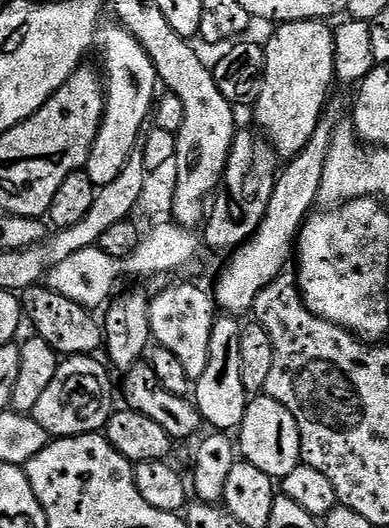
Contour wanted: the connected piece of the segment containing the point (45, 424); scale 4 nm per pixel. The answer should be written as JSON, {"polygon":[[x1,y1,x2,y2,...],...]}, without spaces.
{"polygon":[[68,356,61,361,58,372,54,372,54,380,50,380,46,393,39,398,38,404,34,404,30,415,38,424,42,424,42,428,49,436,73,438,79,434,94,434,107,427,108,418,114,413,112,390,108,387,110,370,98,359,99,357,96,356]]}

